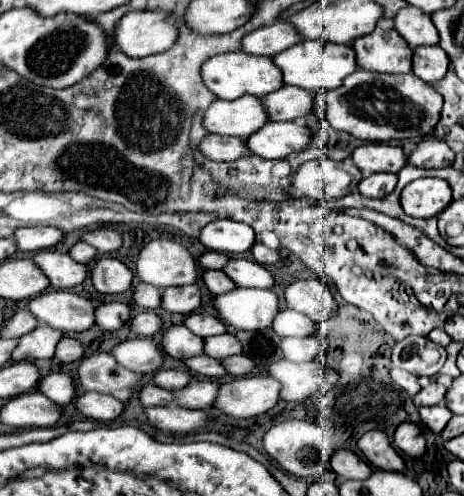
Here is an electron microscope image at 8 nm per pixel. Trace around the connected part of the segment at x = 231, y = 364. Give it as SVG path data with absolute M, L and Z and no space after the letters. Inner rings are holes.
M228 356L222 360L222 366L224 370L230 374L230 376L246 376L254 370L254 362L248 358L248 356Z

